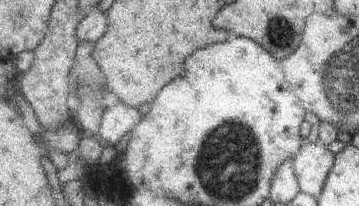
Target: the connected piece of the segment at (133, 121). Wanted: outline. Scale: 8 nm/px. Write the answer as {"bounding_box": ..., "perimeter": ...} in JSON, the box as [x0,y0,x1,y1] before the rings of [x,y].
{"bounding_box":[100,101,142,146],"perimeter":[[[120,101],[118,105],[106,109],[103,114],[100,136],[109,145],[115,146],[128,133],[132,134],[134,129],[138,128],[138,123],[142,121],[142,111],[138,107],[130,107],[130,105]]]}

